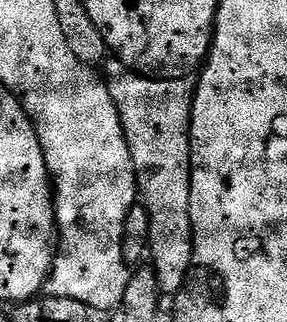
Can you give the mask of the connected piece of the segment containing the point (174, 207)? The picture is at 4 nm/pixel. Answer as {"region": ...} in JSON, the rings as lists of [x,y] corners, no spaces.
{"region":[[[117,57],[106,60],[105,78],[109,97],[117,105],[121,125],[129,145],[129,153],[135,166],[135,181],[141,203],[146,207],[145,219],[151,222],[151,259],[150,266],[155,268],[157,285],[164,296],[178,295],[187,284],[187,275],[193,266],[193,229],[189,217],[189,193],[191,192],[191,110],[195,100],[196,80],[151,79],[147,75],[125,66]]]}

